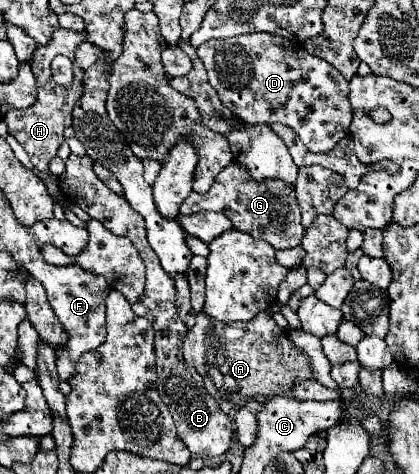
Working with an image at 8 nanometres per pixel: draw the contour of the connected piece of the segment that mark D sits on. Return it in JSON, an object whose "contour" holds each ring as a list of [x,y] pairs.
{"contour":[[[248,33],[224,41],[206,41],[198,47],[210,85],[218,91],[220,101],[244,123],[284,123],[292,127],[312,153],[326,153],[349,134],[352,111],[348,105],[348,81],[328,61],[304,53],[298,43],[270,33]]]}

